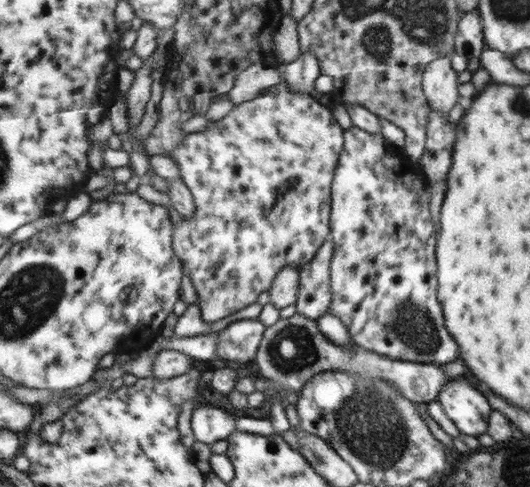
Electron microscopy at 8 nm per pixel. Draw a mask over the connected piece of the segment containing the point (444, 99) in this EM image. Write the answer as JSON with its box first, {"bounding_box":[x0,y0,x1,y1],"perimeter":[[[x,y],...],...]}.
{"bounding_box":[424,55,461,115],"perimeter":[[[446,55],[432,60],[424,74],[424,91],[434,110],[446,115],[454,109],[461,93],[458,85],[458,72],[452,69],[451,56]]]}

